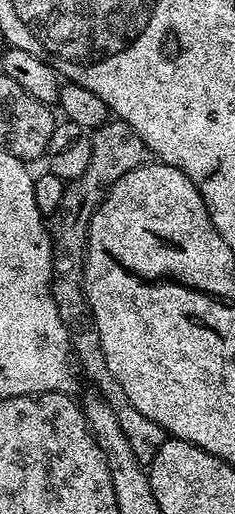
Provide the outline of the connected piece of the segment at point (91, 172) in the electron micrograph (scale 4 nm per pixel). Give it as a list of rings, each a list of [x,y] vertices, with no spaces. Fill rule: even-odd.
[[[109,120],[104,126],[95,127],[90,131],[90,135],[89,168],[85,168],[81,176],[67,183],[65,196],[61,196],[61,208],[57,208],[57,212],[49,218],[51,247],[53,248],[51,291],[57,304],[57,316],[61,316],[61,324],[65,324],[71,337],[74,357],[76,359],[95,358],[95,363],[88,368],[87,374],[91,377],[92,384],[99,389],[96,390],[98,397],[110,404],[118,423],[121,424],[122,431],[125,432],[126,439],[129,440],[130,447],[133,448],[136,460],[142,464],[149,464],[153,456],[157,456],[161,444],[167,441],[169,435],[160,426],[153,424],[153,420],[141,416],[141,412],[137,412],[133,404],[129,404],[113,372],[109,372],[109,368],[99,361],[103,357],[103,350],[99,347],[101,336],[95,327],[87,297],[83,294],[83,261],[87,259],[87,226],[99,205],[103,203],[103,198],[113,188],[113,184],[117,184],[121,176],[125,176],[125,172],[133,172],[133,168],[146,166],[152,161],[153,155],[145,144],[145,140],[137,136],[137,132],[128,122]]]

